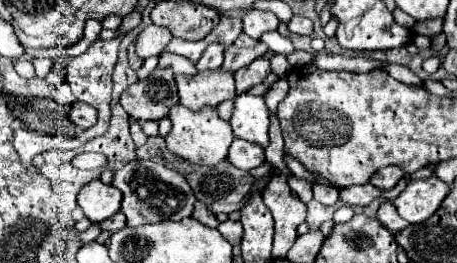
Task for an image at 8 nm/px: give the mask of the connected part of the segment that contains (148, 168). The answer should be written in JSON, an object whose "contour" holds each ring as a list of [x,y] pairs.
{"contour":[[[133,159],[113,171],[111,185],[123,193],[121,211],[127,217],[127,225],[131,227],[139,227],[143,223],[155,223],[161,219],[179,221],[193,213],[195,195],[189,183],[183,179],[183,175],[179,175],[173,169],[167,169],[161,163],[149,159]]]}

